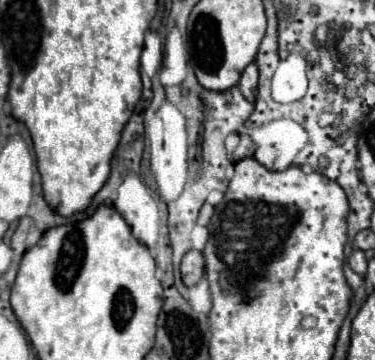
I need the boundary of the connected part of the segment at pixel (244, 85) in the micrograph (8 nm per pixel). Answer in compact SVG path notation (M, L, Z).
M254 62L244 70L238 88L240 88L242 96L244 96L248 102L254 102L254 100L256 100L256 92L258 92L258 68L256 68Z

